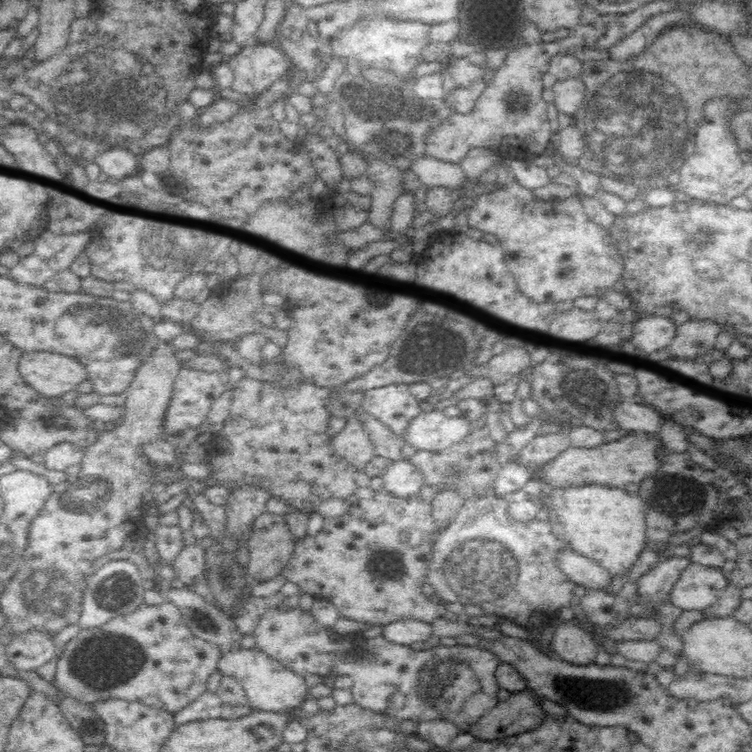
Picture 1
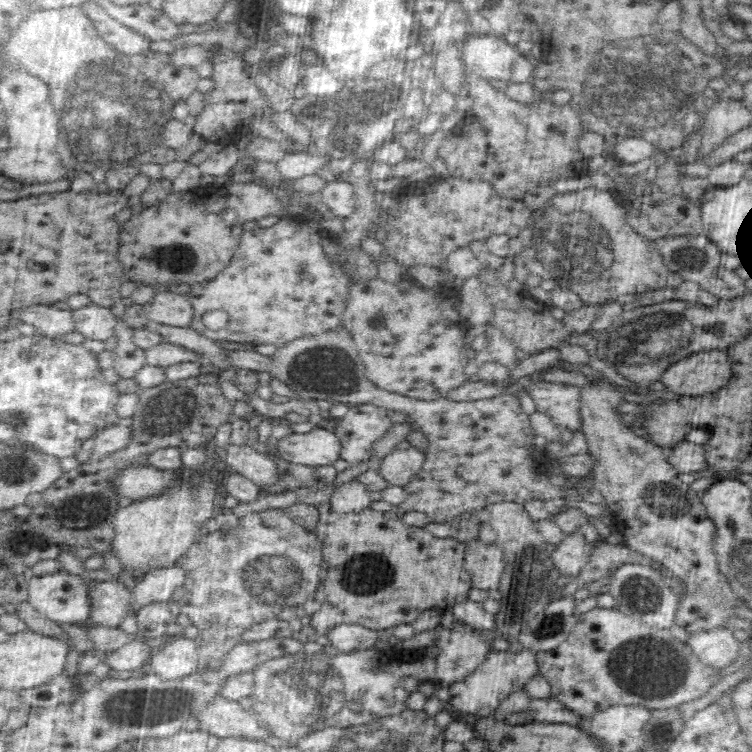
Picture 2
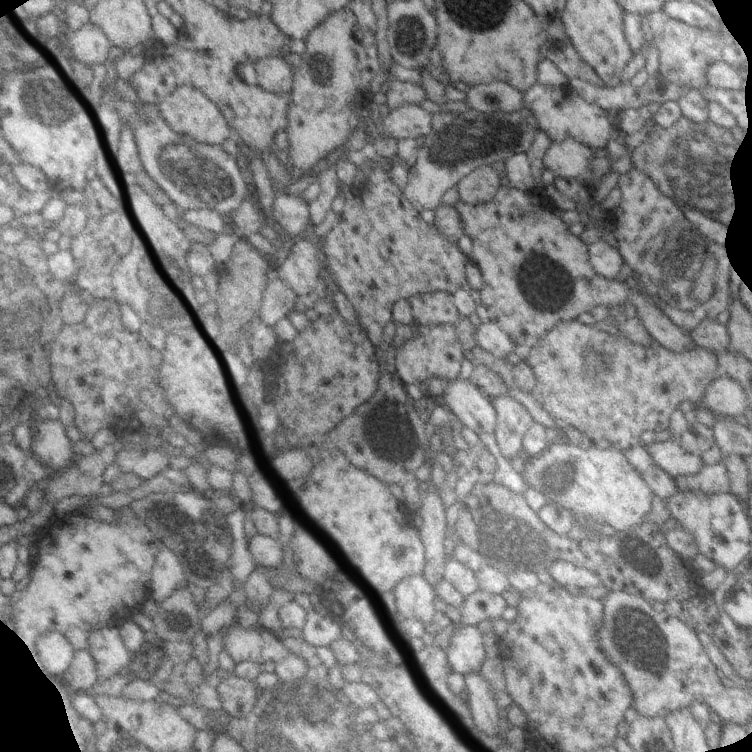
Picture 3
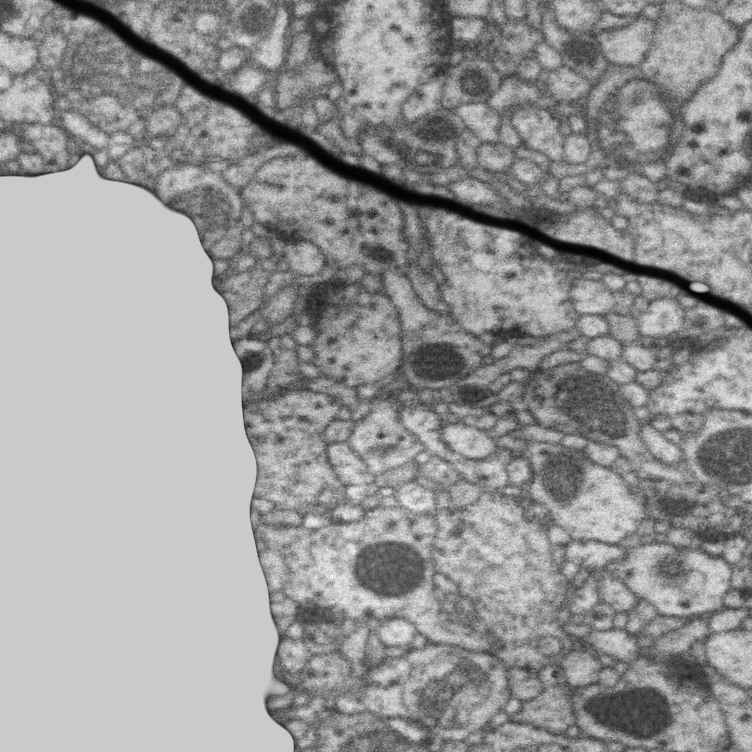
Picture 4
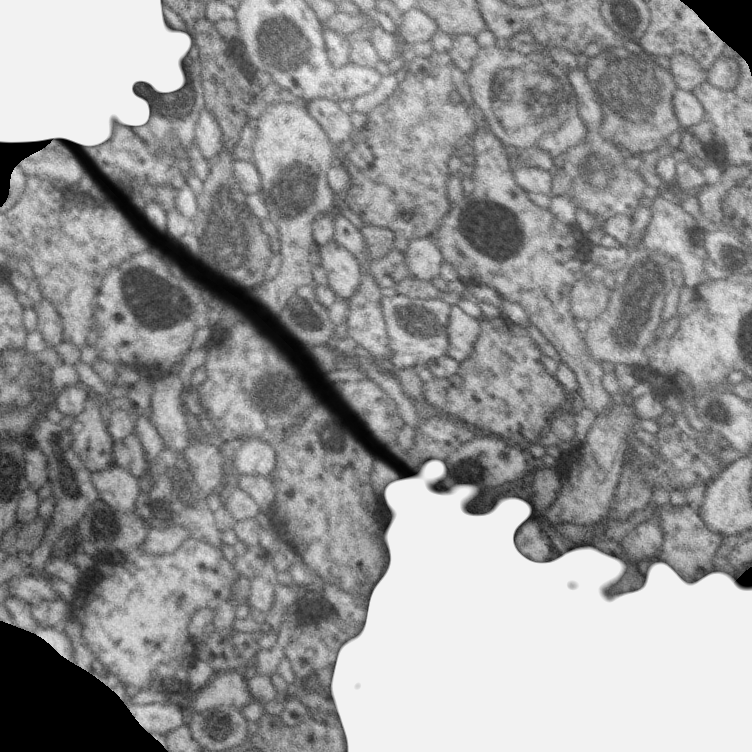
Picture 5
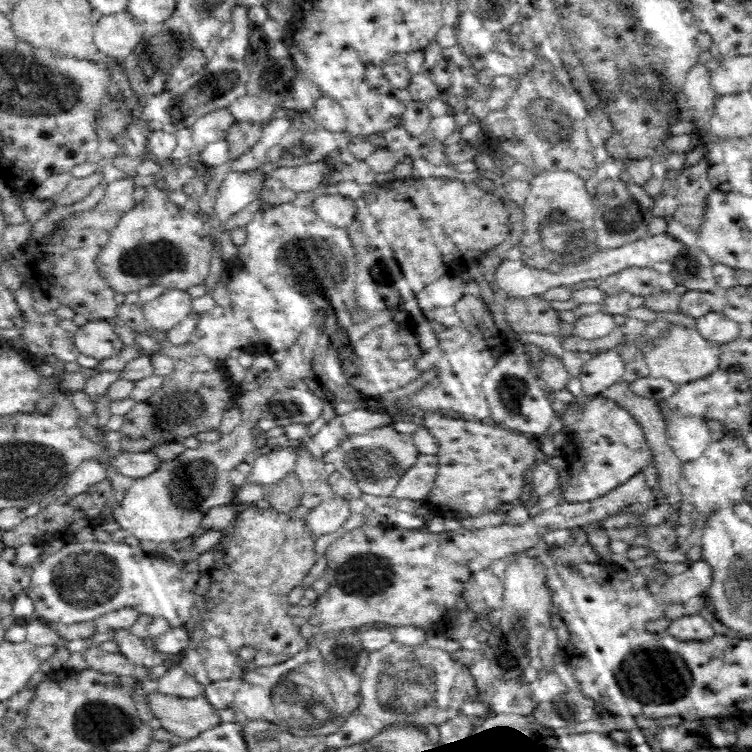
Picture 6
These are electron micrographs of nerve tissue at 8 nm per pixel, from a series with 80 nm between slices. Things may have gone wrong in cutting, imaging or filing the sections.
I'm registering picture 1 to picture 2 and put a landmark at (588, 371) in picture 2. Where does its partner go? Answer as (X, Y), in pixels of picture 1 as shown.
(166, 362)

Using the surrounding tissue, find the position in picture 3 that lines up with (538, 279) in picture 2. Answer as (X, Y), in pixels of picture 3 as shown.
(198, 296)

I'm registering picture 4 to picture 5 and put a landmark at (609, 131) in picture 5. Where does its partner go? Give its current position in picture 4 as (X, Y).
(365, 720)

